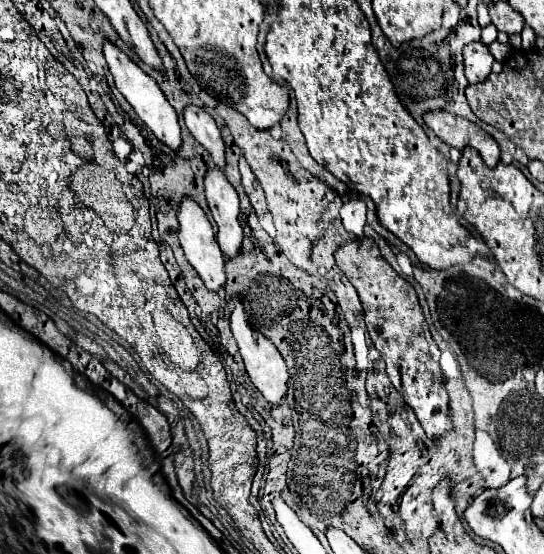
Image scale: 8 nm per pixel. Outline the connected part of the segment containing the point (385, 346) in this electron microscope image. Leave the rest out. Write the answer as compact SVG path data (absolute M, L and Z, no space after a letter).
M357 238L353 242L347 242L347 244L339 246L335 250L335 262L345 272L345 276L355 286L355 290L357 290L357 294L361 298L363 320L365 320L367 332L369 332L375 348L379 350L381 358L387 364L387 376L391 378L391 384L401 394L405 404L409 408L413 408L419 424L423 426L423 430L427 434L427 438L437 442L445 432L453 430L453 422L451 422L451 416L449 416L449 394L445 390L445 374L439 368L441 350L437 348L437 344L435 344L435 340L433 340L433 336L431 336L431 332L427 328L427 322L425 322L425 316L423 316L423 310L419 306L419 300L417 300L417 294L415 294L413 286L407 280L403 280L383 260L377 244L371 238Z

